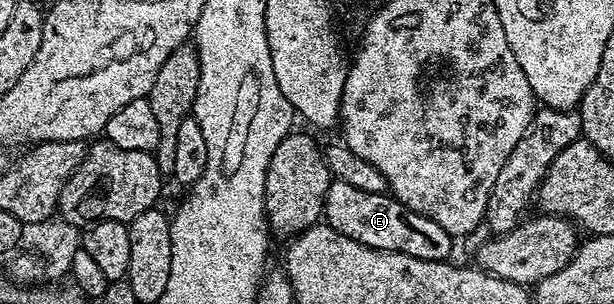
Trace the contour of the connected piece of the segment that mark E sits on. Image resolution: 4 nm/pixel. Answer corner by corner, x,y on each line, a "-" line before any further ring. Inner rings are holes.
332,180
329,191
325,195
323,217
326,224
341,231
341,235
349,235
349,239
357,239
357,243
365,243
365,247
373,247
381,251
397,251
426,261
447,261
453,253
453,238
445,231
445,227
433,223
433,219
425,215
417,215
417,211
409,211
409,207
405,207
397,198
387,193
361,191
344,181

